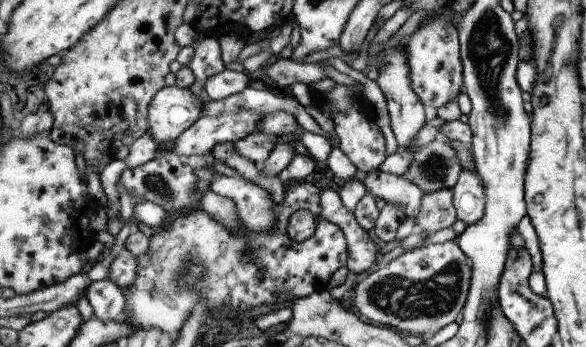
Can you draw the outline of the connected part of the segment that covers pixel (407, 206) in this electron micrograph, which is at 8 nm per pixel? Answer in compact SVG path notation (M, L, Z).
M377 170L367 174L364 183L369 194L383 199L389 205L401 207L407 217L417 219L425 193L418 185L402 176Z

